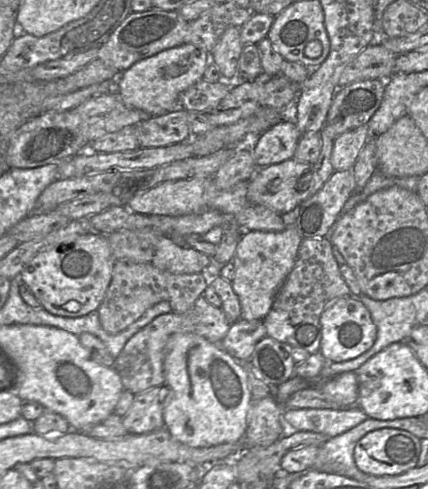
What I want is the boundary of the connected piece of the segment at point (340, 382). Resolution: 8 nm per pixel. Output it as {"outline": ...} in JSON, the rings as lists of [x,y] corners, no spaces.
{"outline":[[[345,371],[315,385],[329,400],[341,406],[357,406],[358,379],[355,371]]]}

